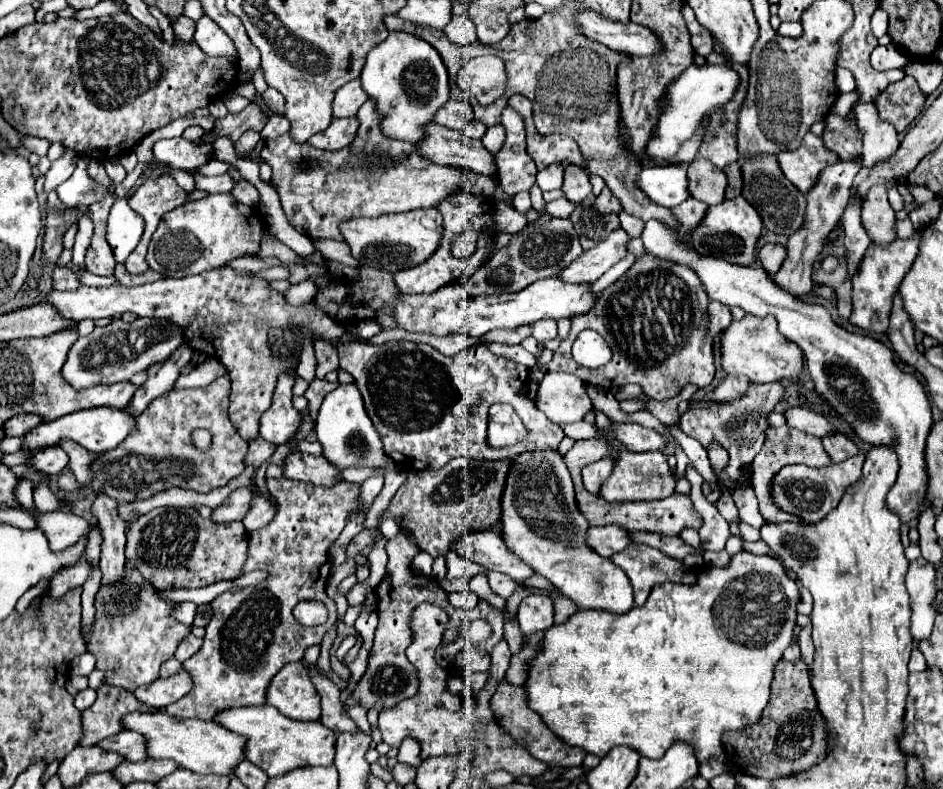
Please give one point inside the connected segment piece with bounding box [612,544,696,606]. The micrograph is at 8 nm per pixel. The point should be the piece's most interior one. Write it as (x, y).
(645, 566)

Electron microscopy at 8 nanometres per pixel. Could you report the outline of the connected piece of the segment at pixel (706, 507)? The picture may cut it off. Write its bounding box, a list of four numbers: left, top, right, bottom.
[686,462,730,552]

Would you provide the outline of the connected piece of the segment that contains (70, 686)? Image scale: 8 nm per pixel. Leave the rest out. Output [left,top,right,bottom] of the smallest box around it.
[66,676,88,696]

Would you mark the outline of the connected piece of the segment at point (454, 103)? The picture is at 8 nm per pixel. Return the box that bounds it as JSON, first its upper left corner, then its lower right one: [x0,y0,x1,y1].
[436,100,472,130]

